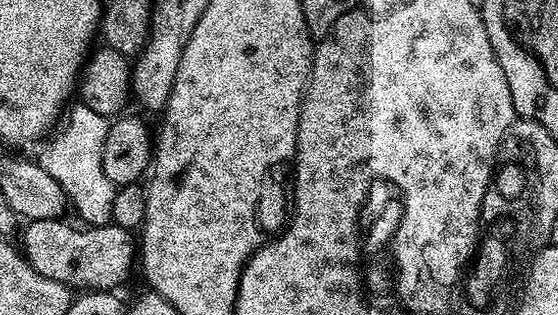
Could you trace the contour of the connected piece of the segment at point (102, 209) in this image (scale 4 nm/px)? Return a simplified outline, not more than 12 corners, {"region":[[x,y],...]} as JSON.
{"region":[[67,108],[38,162],[81,224],[106,227],[117,189],[102,169],[110,119]]}

